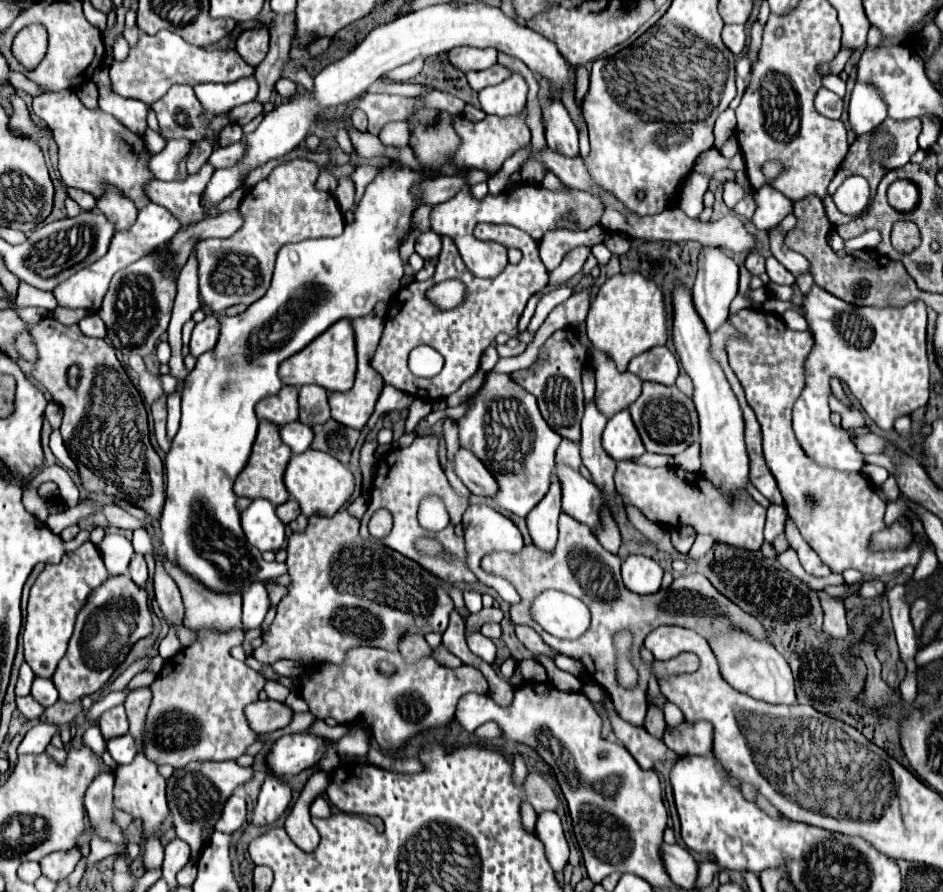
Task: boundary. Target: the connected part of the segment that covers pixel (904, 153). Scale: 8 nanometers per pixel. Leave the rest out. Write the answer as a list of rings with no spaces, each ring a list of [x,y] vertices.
[[[887,118],[881,126],[877,126],[873,132],[867,132],[863,136],[857,136],[855,142],[849,146],[849,152],[845,156],[845,160],[841,162],[841,168],[837,170],[833,182],[829,184],[829,196],[823,200],[825,204],[825,210],[827,210],[827,216],[829,220],[839,226],[839,224],[847,224],[851,221],[851,217],[843,214],[837,209],[837,206],[833,204],[833,198],[831,194],[835,194],[835,190],[843,184],[845,178],[853,176],[853,174],[863,174],[863,178],[867,178],[867,182],[870,184],[871,197],[876,195],[877,184],[881,182],[881,178],[893,170],[893,168],[899,168],[899,166],[905,166],[909,164],[911,156],[919,150],[919,144],[917,144],[917,136],[921,132],[921,122],[919,118],[913,118],[913,120],[893,120],[893,118]]]

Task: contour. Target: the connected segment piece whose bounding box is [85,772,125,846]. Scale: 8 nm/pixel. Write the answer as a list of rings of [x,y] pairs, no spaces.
[[[103,772],[97,776],[97,780],[93,780],[85,792],[85,810],[89,816],[91,826],[95,828],[97,836],[117,844],[117,846],[125,846],[125,838],[123,838],[123,830],[117,826],[115,818],[113,818],[113,774]]]

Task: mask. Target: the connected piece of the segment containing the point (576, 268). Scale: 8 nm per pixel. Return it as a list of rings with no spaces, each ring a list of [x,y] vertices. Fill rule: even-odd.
[[[580,246],[571,250],[561,264],[549,273],[549,285],[559,286],[578,273],[591,252],[590,247]]]

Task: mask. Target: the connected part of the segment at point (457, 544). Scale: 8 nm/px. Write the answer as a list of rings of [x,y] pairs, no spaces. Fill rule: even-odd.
[[[417,436],[413,440],[413,444],[409,448],[397,448],[393,450],[393,458],[381,458],[377,462],[377,476],[373,480],[373,490],[371,490],[371,500],[369,500],[369,508],[361,518],[361,536],[365,540],[371,540],[369,532],[367,532],[367,522],[371,518],[371,514],[379,508],[387,508],[393,514],[393,532],[383,538],[381,542],[385,546],[389,546],[391,550],[415,560],[417,564],[421,564],[425,570],[435,572],[437,576],[441,576],[441,564],[467,564],[467,552],[465,552],[465,534],[463,534],[463,524],[461,524],[461,516],[467,510],[467,500],[457,496],[451,486],[447,486],[447,478],[439,466],[439,458],[437,458],[437,438],[435,436]],[[427,496],[437,496],[443,500],[443,504],[447,506],[447,512],[451,516],[451,522],[445,530],[441,532],[427,532],[419,526],[417,522],[417,508],[419,502]],[[417,538],[433,538],[437,540],[443,550],[449,554],[449,558],[445,556],[423,556],[417,552],[415,548],[415,540]]]

